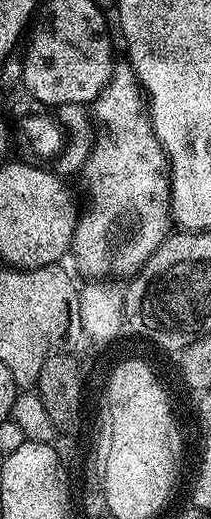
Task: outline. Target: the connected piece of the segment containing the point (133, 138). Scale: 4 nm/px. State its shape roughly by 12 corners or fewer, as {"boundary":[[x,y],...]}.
{"boundary":[[129,63],[92,114],[72,252],[129,278],[171,231],[170,169]]}

